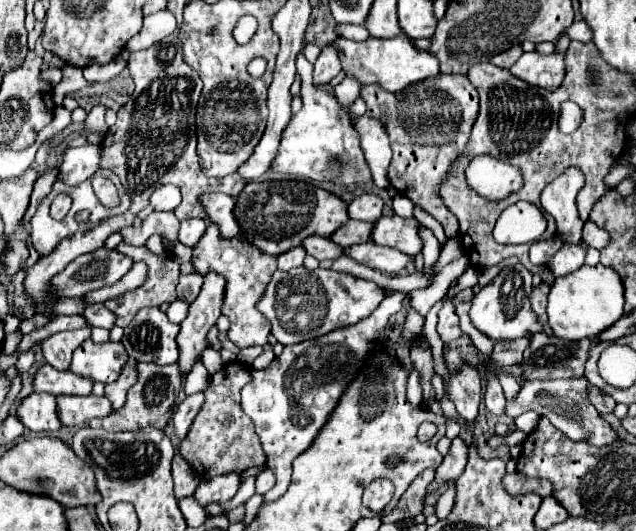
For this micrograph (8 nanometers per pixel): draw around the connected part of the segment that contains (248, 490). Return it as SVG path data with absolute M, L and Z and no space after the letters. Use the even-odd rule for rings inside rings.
M250 476L250 478L246 478L246 482L240 486L238 494L234 496L234 500L228 502L228 504L220 504L220 506L222 506L224 512L228 512L228 510L232 510L232 506L238 506L238 504L246 502L250 496L254 496L254 492L256 492L256 476Z

